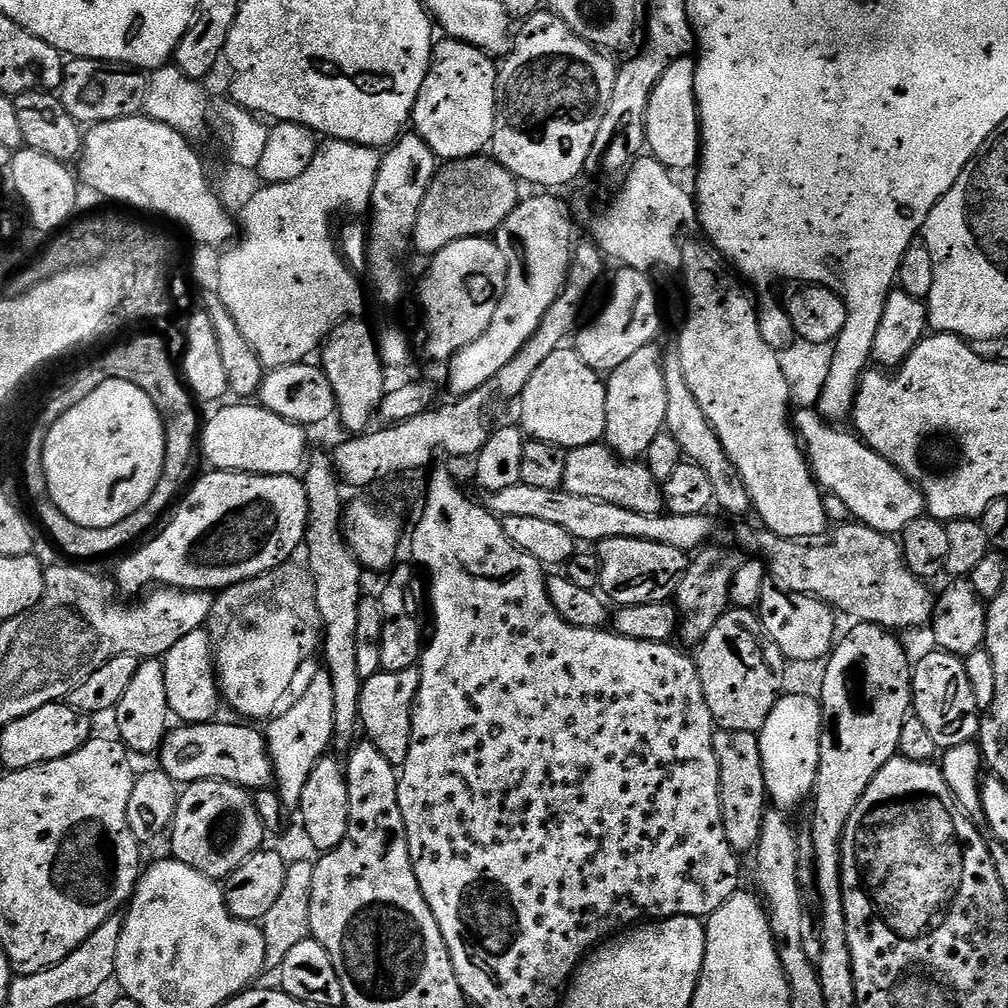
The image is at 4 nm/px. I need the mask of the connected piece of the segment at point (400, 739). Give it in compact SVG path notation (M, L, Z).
M413 666L397 672L383 670L375 674L360 686L360 728L363 735L371 740L372 745L394 766L403 766L408 757L410 742L412 741L412 707L416 705L416 695L420 689L420 669Z

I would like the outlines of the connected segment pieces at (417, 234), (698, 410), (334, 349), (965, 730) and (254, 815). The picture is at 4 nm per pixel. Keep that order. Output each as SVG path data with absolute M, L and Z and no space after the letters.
M477 154L466 160L454 160L437 171L418 210L416 227L410 235L412 240L416 239L418 251L433 254L458 239L487 237L495 233L516 209L516 177L496 159L484 158Z
M672 354L669 360L667 357L664 377L666 378L666 418L664 419L666 432L677 440L683 455L691 463L706 470L706 474L712 480L712 495L717 505L721 504L728 512L749 511L750 501L744 483L734 474L732 463L724 453L718 434L710 426L706 414L702 414L702 406L698 406L694 394L690 394L690 386L686 386L682 374L679 355Z
M360 318L340 321L322 345L324 361L322 367L330 386L334 390L338 420L341 420L352 434L360 434L377 415L386 391L384 371L386 365L381 357L377 337L364 325Z
M931 650L912 669L912 706L915 719L930 730L937 749L947 750L954 746L971 744L977 739L982 723L974 702L974 689L970 687L970 674L959 656Z
M199 780L181 791L171 836L171 855L175 859L211 880L224 882L242 866L242 862L246 862L246 858L265 847L266 831L249 789L229 780Z

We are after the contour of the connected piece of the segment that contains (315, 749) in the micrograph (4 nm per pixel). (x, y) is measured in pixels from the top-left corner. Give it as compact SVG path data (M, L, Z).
M324 682L320 688L320 696L308 692L293 708L287 708L285 707L267 725L269 728L266 728L266 739L268 755L272 757L274 784L278 789L280 802L285 809L290 810L290 808L295 809L300 803L303 787L306 786L306 778L310 778L310 770L314 770L314 766L321 758L329 755L334 744L336 735L334 730L334 690L331 683Z

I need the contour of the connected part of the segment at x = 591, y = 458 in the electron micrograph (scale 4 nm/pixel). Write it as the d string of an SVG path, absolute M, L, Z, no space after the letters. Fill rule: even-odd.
M604 442L578 446L568 452L562 487L570 494L582 494L582 498L614 502L614 506L622 506L638 514L657 514L665 507L662 484L648 469L647 463L621 458Z

